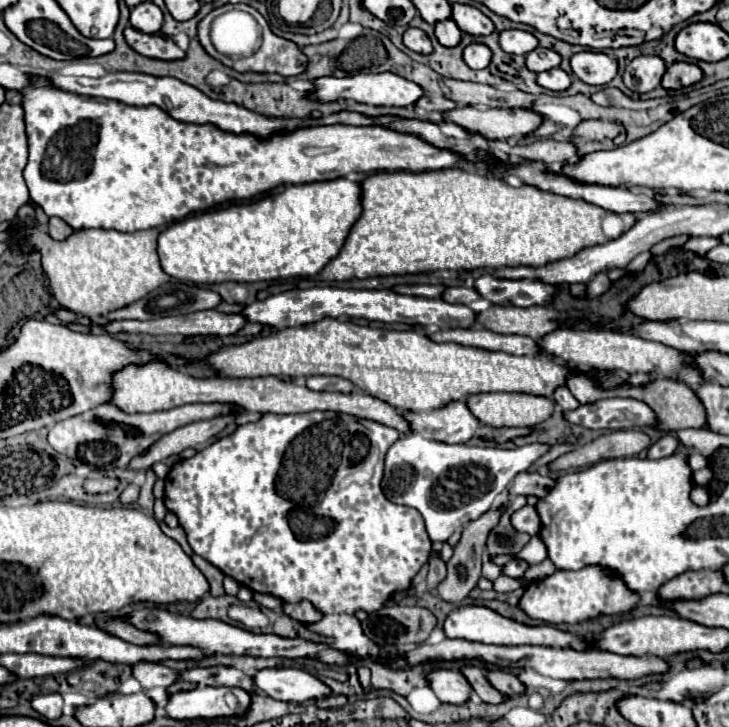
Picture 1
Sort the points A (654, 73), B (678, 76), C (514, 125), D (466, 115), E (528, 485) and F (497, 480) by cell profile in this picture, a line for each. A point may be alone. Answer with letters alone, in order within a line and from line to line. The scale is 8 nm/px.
A
B
C D
E
F

